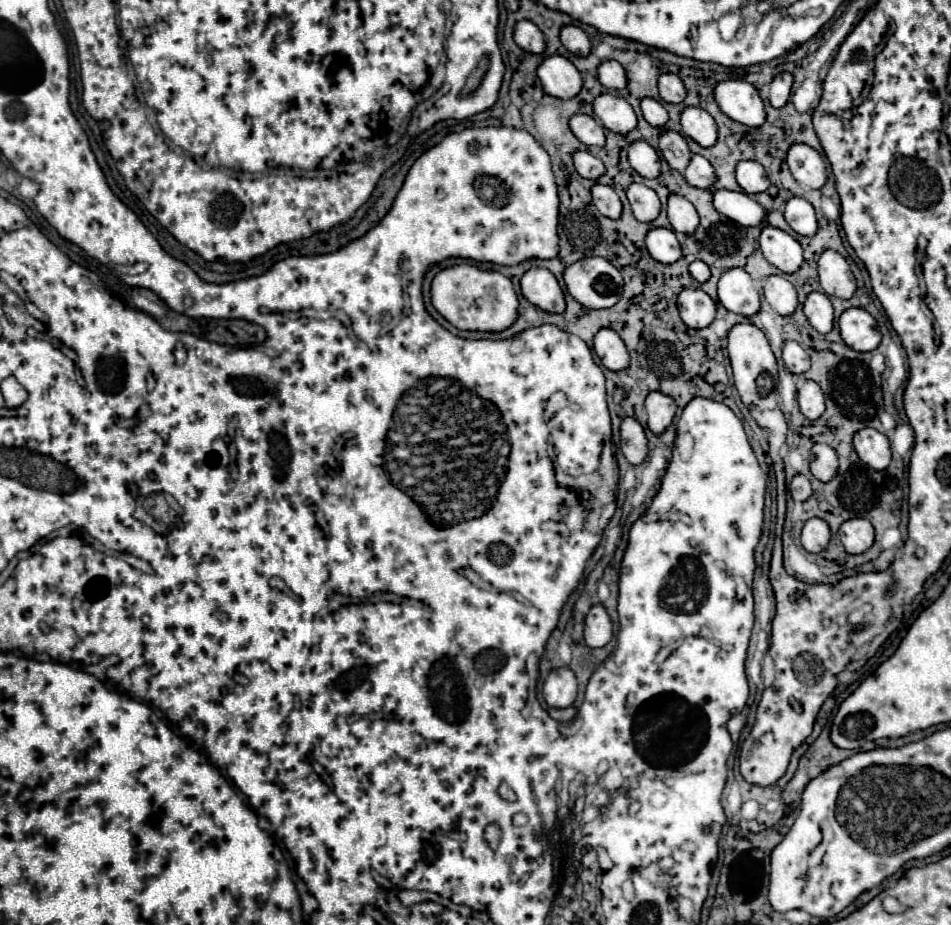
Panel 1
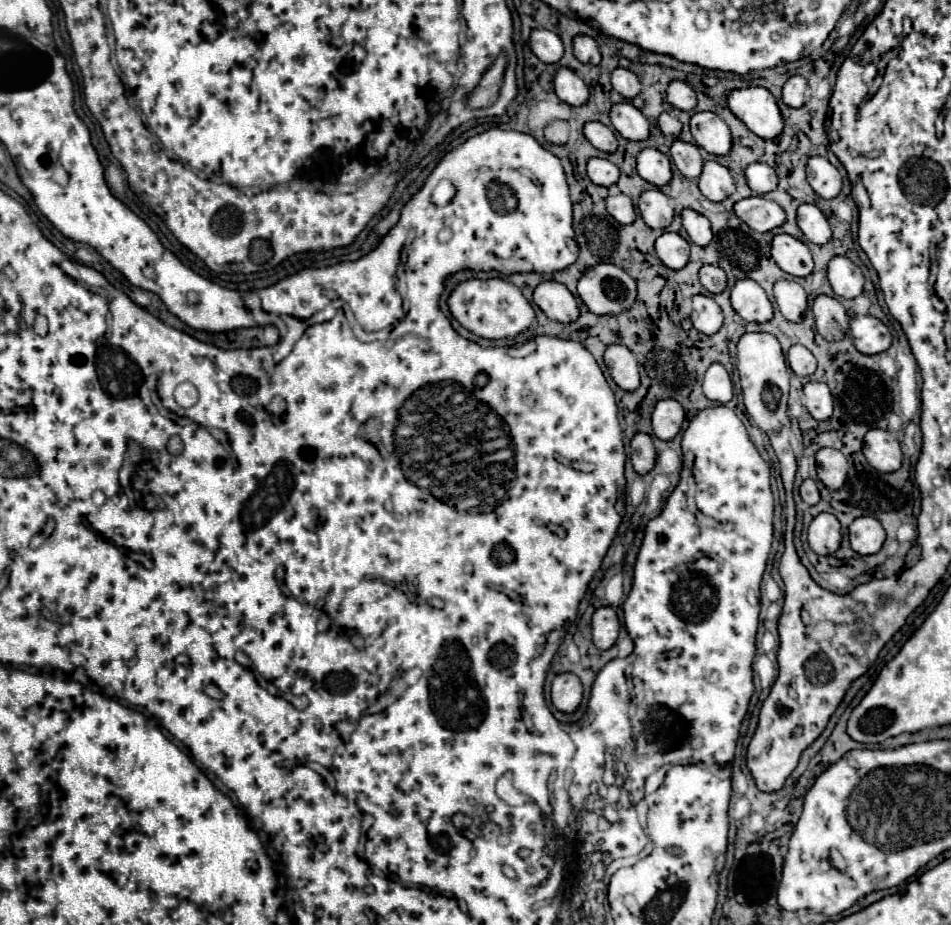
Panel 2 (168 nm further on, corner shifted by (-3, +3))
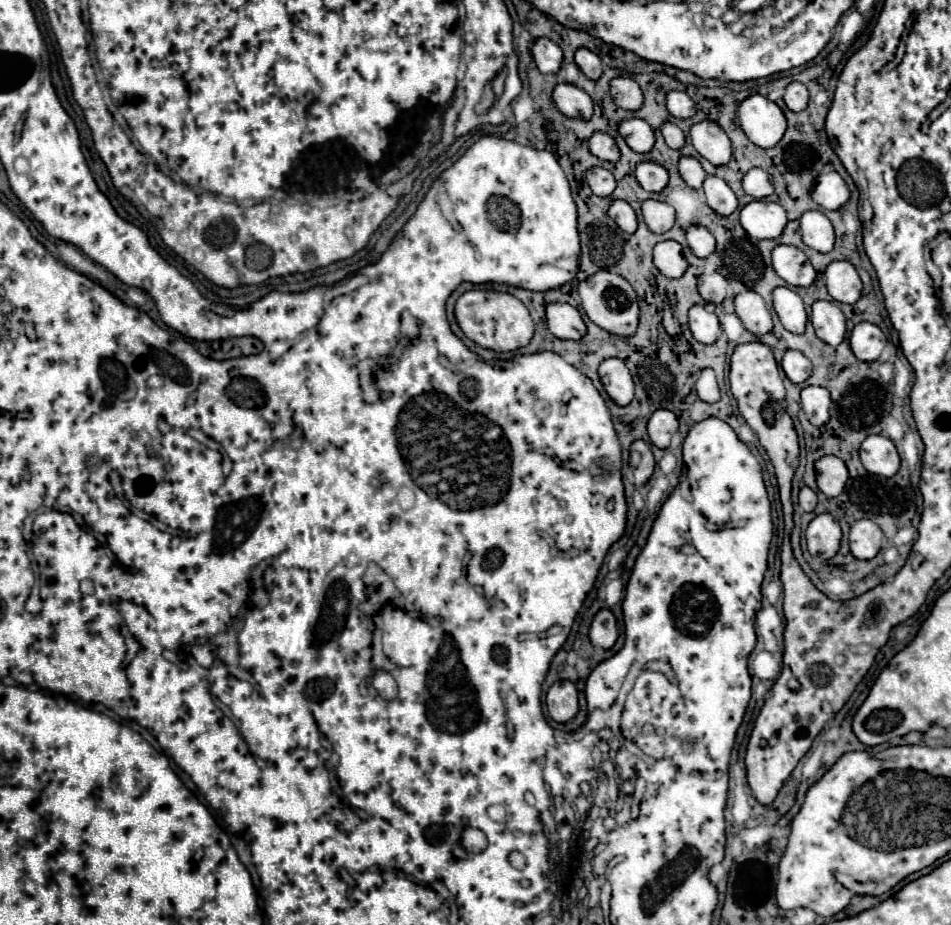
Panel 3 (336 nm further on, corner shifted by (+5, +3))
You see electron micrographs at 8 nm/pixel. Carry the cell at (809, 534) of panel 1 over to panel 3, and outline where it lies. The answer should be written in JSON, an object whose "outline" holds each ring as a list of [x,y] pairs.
{"outline":[[[817,515],[809,527],[807,527],[807,549],[813,557],[821,557],[821,559],[831,559],[841,545],[841,527],[837,525],[837,521],[829,515]]]}

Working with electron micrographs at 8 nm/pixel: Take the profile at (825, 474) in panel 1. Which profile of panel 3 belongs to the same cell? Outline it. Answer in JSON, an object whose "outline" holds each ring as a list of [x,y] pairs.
{"outline":[[[833,455],[821,457],[815,463],[815,469],[817,469],[817,485],[827,497],[837,497],[843,493],[849,473],[845,469],[845,463],[839,457]]]}

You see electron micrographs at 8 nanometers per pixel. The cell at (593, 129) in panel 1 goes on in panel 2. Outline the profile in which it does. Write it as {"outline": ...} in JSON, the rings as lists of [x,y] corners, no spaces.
{"outline":[[[589,121],[589,125],[585,125],[583,133],[585,133],[587,141],[589,141],[593,147],[601,149],[601,151],[613,153],[613,151],[617,149],[617,139],[615,139],[613,131],[607,129],[607,127],[605,127],[603,123],[599,123],[599,121]]]}

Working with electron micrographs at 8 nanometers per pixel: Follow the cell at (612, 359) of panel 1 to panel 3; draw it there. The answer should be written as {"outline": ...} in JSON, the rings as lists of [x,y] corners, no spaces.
{"outline":[[[605,359],[599,367],[599,377],[601,377],[601,383],[603,383],[607,395],[617,405],[625,407],[625,405],[629,405],[629,401],[633,401],[633,397],[635,397],[633,379],[621,359]]]}

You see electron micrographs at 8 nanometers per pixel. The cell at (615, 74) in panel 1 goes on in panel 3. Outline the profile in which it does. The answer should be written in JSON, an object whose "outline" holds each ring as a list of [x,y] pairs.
{"outline":[[[617,77],[611,81],[611,95],[621,109],[637,111],[643,105],[641,87],[631,77]]]}

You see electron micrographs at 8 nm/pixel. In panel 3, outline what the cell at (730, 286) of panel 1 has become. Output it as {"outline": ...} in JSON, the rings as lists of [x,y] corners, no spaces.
{"outline":[[[745,291],[741,295],[735,297],[735,313],[739,315],[739,319],[743,321],[745,329],[751,331],[753,335],[765,335],[773,329],[773,321],[771,321],[771,313],[765,307],[765,301],[759,293],[753,291]]]}

